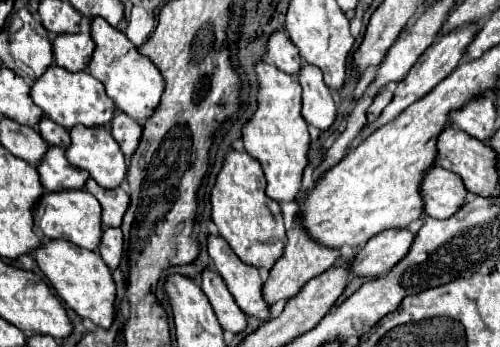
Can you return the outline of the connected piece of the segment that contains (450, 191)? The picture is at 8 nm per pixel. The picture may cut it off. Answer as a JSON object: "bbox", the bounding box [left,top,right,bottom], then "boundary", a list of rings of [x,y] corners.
{"bbox":[420,167,466,219],"boundary":[[[442,167],[426,171],[420,183],[420,195],[424,199],[424,213],[434,219],[448,219],[466,203],[466,187],[462,179]]]}

